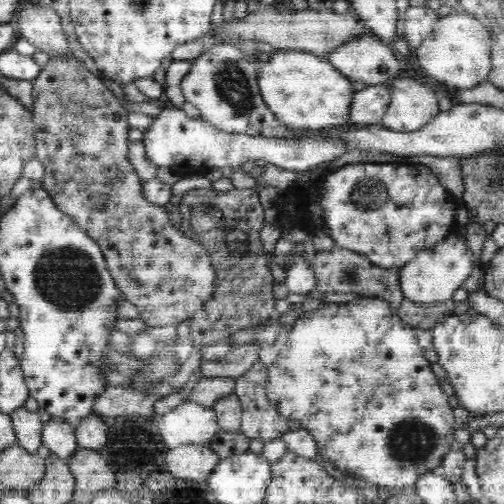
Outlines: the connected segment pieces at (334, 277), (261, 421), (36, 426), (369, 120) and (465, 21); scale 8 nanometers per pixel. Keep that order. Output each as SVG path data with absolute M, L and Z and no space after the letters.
M340 247L330 251L312 251L311 267L317 280L313 290L323 295L329 292L344 292L355 294L355 298L376 297L388 301L394 311L398 311L400 302L405 299L399 283L401 269L376 266L367 256L358 252Z
M259 360L243 376L235 379L235 394L243 406L241 416L241 432L250 439L258 439L268 442L280 439L290 432L290 419L280 414L266 397L266 382L268 380L268 366Z
M24 406L9 413L17 434L17 444L28 452L36 453L42 446L42 430L44 422L37 412L30 412Z
M384 82L378 85L367 85L363 90L354 92L352 98L352 112L350 112L349 122L356 125L376 125L380 124L390 102L389 84Z
M458 10L440 17L434 31L416 48L418 68L423 74L432 76L448 87L468 89L488 81L491 70L491 33L472 13Z

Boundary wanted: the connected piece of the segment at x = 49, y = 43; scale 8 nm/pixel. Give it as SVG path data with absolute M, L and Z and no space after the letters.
M28 4L18 14L18 26L22 38L32 42L38 51L46 52L50 57L62 58L72 54L68 36L62 30L62 20L54 10Z

